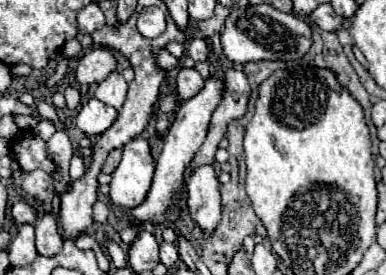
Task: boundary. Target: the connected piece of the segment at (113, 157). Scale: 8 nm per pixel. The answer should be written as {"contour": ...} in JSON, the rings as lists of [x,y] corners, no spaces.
{"contour":[[[121,149],[111,151],[109,157],[107,157],[107,161],[105,161],[105,165],[103,165],[103,169],[101,169],[101,173],[113,173],[117,169],[119,161],[121,161]]]}

